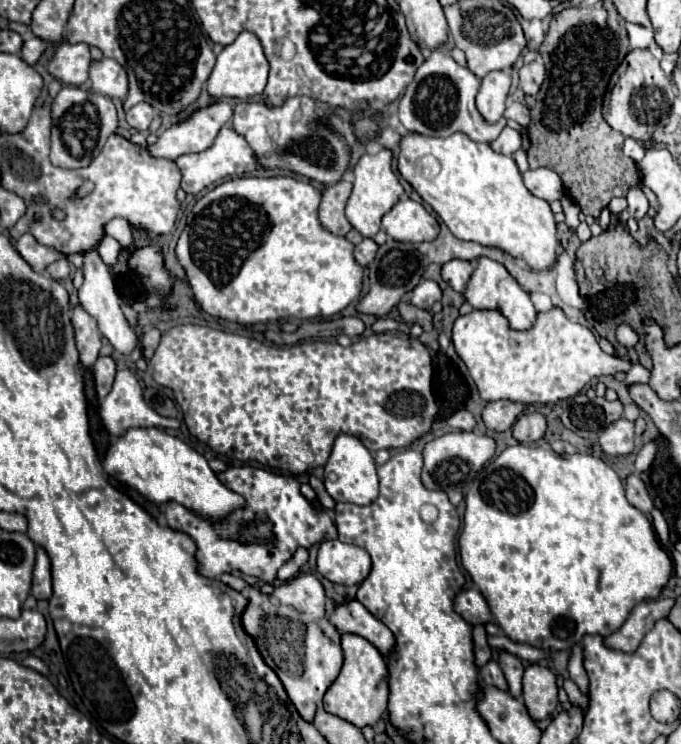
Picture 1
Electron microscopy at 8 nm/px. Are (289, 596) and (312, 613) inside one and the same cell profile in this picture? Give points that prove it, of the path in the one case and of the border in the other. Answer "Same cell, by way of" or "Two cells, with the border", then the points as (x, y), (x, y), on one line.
Same cell, by way of (301, 607)

